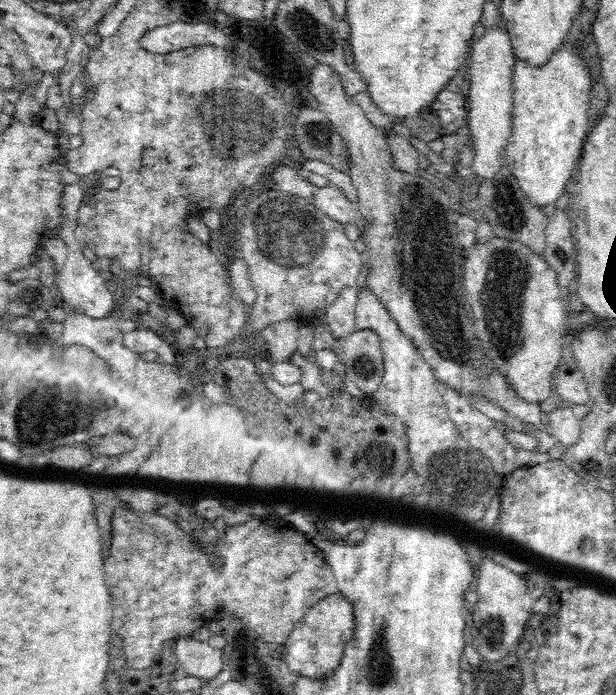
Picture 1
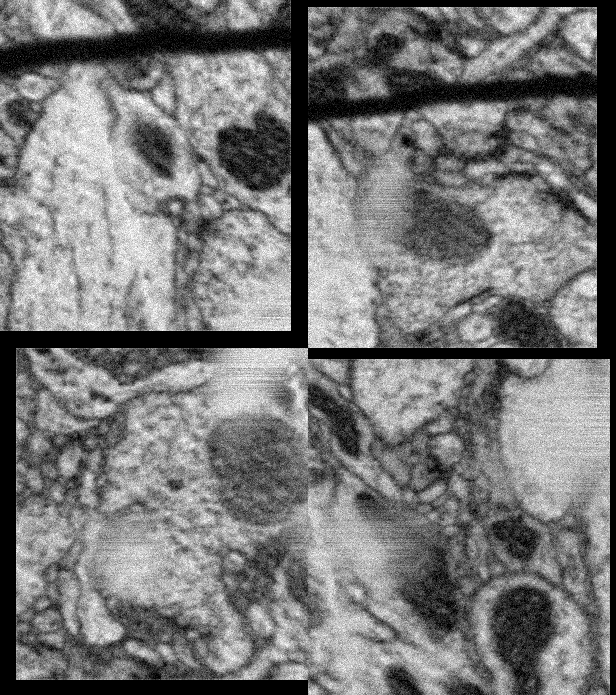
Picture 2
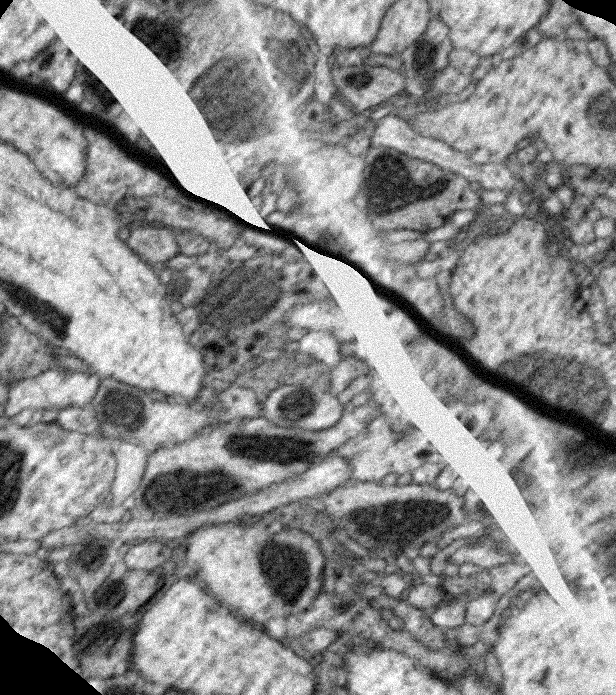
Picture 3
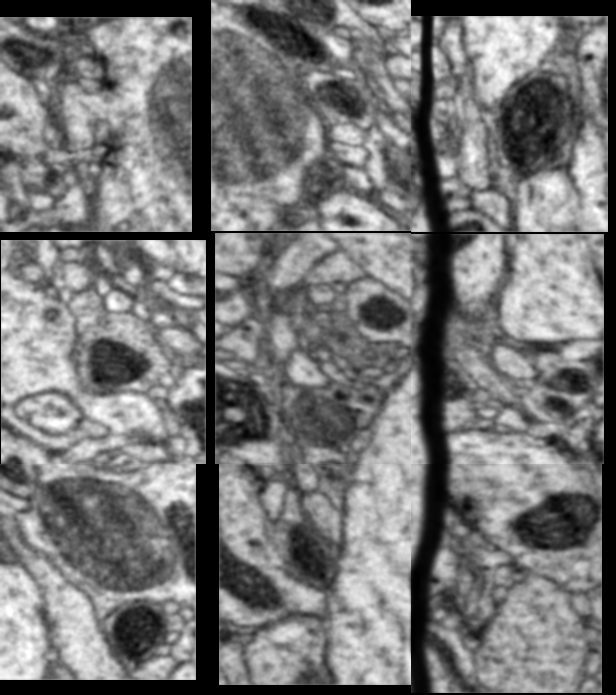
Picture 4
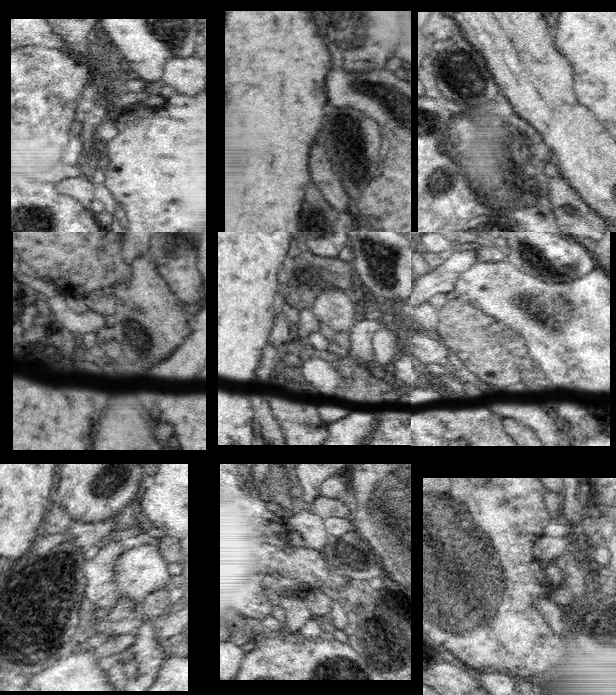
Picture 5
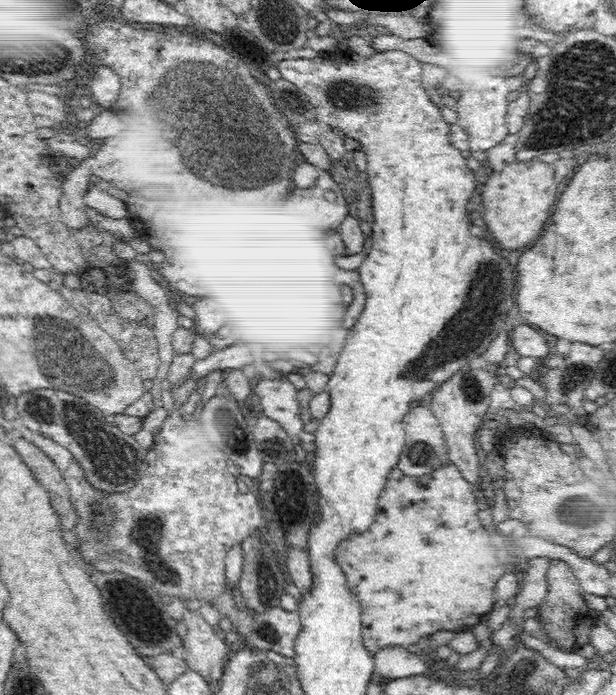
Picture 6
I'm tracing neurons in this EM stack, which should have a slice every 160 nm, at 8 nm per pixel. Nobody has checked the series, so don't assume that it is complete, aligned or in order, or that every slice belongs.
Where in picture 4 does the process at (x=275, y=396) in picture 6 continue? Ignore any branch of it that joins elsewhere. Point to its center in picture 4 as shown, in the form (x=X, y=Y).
(x=303, y=372)

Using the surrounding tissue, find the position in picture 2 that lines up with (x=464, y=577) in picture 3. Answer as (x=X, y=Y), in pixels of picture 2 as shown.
(x=400, y=455)

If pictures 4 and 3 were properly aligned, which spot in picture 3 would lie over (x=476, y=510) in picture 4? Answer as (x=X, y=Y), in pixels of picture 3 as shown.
(x=51, y=436)

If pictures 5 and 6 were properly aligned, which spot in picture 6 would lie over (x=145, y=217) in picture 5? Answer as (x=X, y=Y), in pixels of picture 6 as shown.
(x=460, y=521)

